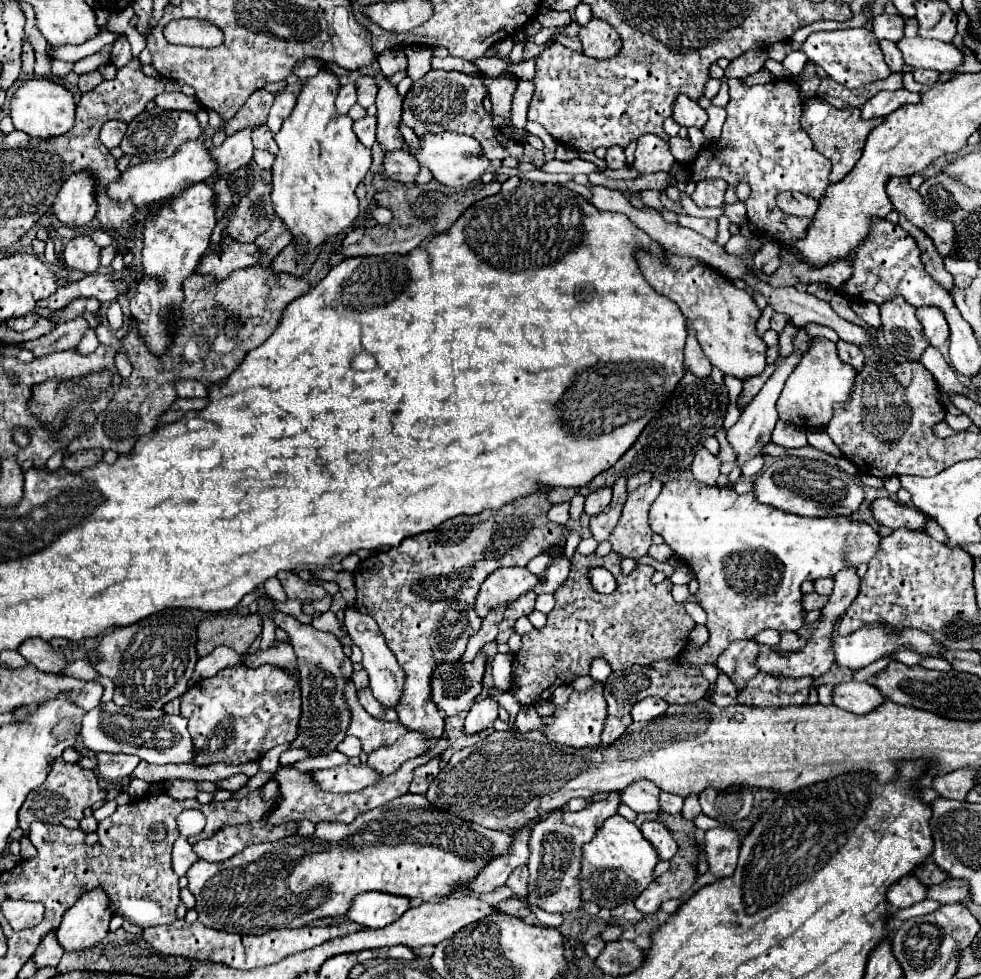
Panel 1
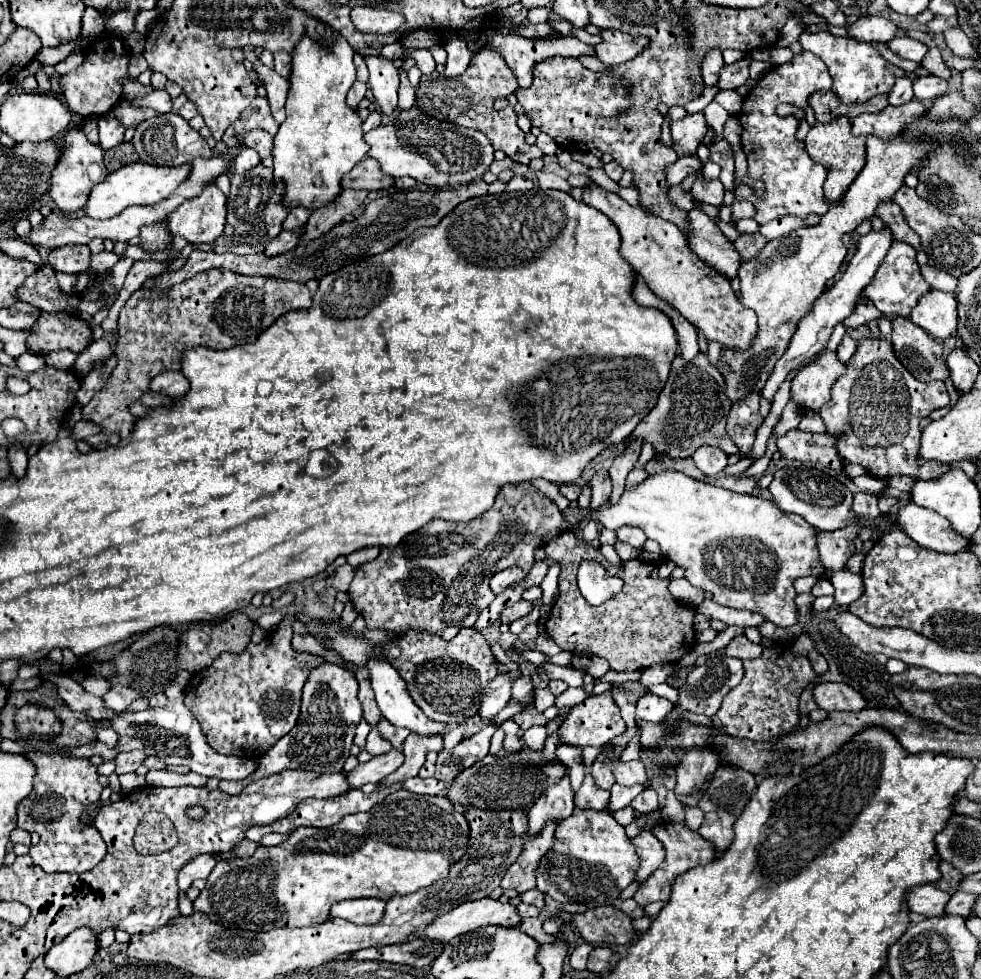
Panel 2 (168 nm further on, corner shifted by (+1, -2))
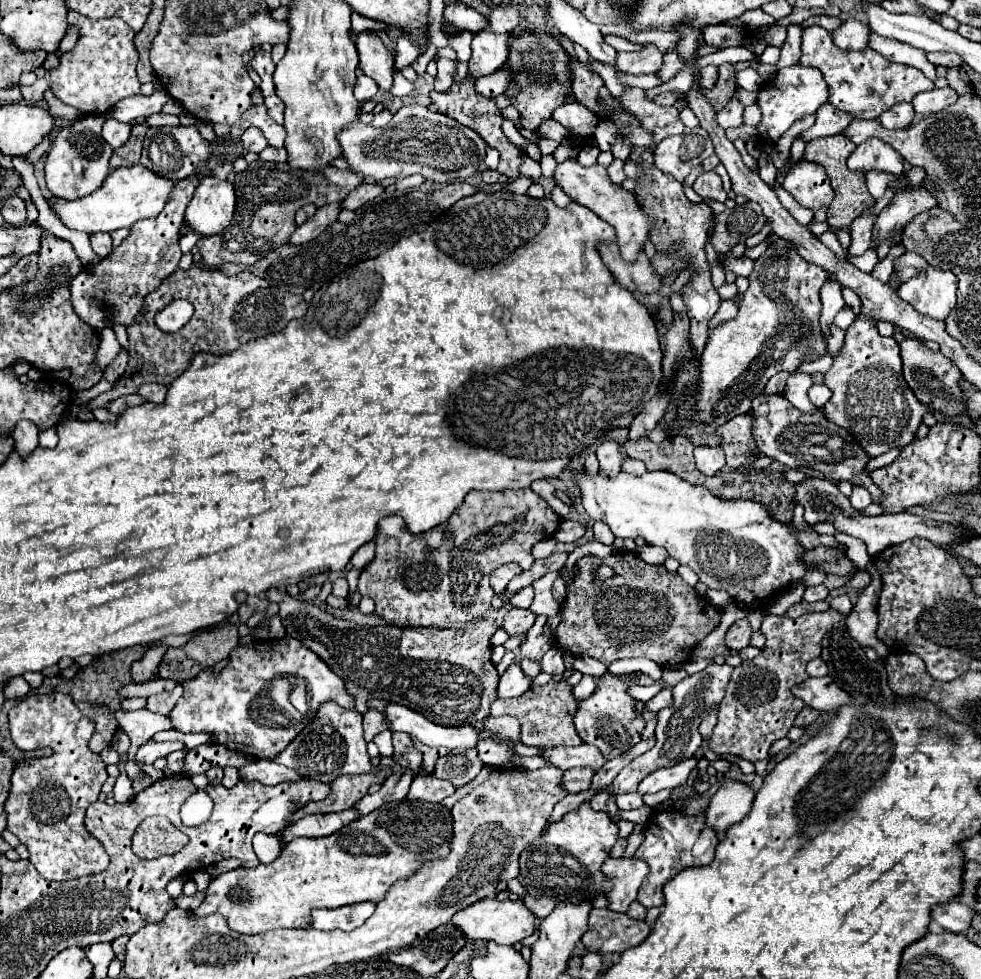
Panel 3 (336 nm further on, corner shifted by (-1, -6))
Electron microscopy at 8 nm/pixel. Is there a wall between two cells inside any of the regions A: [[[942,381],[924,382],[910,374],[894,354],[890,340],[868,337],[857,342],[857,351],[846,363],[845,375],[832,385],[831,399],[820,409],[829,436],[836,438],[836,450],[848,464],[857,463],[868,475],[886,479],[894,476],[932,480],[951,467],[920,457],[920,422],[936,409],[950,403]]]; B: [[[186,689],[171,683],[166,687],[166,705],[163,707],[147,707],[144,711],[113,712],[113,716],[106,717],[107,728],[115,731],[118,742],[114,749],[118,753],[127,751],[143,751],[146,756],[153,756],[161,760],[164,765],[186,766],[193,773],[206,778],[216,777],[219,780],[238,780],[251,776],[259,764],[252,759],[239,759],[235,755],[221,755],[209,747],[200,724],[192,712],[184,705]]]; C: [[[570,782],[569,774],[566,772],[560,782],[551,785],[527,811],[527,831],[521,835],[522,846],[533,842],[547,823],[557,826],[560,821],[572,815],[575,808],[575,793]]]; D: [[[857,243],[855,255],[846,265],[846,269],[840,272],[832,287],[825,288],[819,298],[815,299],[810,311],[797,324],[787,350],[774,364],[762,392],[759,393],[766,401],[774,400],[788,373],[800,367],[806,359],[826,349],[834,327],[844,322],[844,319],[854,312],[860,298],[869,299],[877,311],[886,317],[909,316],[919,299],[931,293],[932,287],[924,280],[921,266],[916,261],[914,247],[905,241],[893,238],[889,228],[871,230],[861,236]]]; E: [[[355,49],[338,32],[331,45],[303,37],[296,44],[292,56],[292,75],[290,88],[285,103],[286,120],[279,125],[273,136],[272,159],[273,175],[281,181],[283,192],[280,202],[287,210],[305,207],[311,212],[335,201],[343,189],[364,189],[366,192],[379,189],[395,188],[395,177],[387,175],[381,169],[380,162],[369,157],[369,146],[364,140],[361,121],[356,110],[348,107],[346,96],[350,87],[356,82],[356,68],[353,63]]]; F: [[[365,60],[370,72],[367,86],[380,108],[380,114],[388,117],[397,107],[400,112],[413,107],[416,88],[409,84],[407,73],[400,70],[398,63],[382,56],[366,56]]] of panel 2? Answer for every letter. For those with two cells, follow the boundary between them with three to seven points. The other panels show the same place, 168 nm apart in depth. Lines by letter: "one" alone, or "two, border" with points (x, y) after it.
A: one
B: one
C: one
D: two, border (893, 238), (887, 253), (869, 281), (860, 291), (861, 297)
E: two, border (368, 157), (342, 178), (343, 188)
F: two, border (399, 69), (398, 88), (397, 106)

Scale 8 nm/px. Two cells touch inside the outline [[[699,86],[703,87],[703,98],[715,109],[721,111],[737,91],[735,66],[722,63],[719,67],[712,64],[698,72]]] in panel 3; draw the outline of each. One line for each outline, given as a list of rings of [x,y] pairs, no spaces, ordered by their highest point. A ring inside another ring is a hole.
[[[722,63],[718,69],[718,79],[711,89],[703,89],[703,98],[715,109],[721,111],[726,107],[731,97],[735,96],[737,91],[737,81],[735,77],[735,66],[730,63]]]
[[[712,64],[704,67],[698,72],[699,74],[699,86],[703,89],[711,89],[714,87],[716,80],[718,79],[718,69]]]

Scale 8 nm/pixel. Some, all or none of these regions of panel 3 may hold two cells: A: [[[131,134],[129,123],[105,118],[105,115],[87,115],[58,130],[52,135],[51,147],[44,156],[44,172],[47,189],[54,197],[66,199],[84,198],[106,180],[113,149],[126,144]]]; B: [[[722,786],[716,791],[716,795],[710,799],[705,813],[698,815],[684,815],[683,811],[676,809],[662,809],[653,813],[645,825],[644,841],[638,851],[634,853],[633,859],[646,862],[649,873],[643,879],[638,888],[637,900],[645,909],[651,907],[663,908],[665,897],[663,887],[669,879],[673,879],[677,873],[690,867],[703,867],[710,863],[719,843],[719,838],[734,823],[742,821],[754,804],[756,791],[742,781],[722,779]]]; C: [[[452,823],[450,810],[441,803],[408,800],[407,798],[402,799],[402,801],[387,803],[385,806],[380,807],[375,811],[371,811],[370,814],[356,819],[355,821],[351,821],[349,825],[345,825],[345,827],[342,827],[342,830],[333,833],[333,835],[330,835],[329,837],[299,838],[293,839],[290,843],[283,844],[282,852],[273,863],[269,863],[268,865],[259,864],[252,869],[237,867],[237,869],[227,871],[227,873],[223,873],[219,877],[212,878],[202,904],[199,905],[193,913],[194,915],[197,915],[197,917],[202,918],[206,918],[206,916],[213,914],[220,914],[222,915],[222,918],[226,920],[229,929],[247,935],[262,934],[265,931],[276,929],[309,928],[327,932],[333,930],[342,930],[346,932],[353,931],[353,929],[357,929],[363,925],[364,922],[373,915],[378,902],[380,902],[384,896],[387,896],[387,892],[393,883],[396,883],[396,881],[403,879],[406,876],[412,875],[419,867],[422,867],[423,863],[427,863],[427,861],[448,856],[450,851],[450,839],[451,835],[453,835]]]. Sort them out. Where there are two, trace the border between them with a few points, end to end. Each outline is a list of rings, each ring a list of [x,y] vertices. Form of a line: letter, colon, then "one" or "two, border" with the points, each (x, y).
A: two, border (105, 118), (100, 134), (112, 149)
B: two, border (705, 813), (705, 822), (720, 836)
C: two, border (377, 903), (361, 901), (344, 904), (335, 908), (317, 907), (310, 913), (309, 927)

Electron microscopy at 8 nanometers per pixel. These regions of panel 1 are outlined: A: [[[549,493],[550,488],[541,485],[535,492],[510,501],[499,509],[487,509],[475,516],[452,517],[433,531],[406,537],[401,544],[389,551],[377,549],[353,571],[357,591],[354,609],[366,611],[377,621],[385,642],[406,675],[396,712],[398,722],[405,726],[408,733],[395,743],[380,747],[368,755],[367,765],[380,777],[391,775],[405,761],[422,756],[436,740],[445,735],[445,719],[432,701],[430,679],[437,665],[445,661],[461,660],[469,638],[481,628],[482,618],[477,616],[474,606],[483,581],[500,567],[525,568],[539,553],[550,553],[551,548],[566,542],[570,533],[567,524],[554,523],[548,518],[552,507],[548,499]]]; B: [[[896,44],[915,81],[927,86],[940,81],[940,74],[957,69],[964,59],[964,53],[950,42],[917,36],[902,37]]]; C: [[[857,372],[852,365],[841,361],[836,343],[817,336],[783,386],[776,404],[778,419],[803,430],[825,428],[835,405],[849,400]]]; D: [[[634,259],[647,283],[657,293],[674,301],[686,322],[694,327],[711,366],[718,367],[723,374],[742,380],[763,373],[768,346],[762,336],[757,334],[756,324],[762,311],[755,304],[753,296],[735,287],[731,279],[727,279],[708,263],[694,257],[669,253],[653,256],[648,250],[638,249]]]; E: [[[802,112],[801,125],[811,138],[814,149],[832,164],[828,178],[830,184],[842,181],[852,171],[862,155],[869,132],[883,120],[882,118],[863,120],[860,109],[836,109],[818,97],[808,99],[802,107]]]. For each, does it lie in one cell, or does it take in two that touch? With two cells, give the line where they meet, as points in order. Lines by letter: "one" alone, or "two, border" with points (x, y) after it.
A: two, border (408, 731), (419, 731), (425, 737), (434, 737), (436, 739)
B: two, border (912, 69), (936, 69), (940, 73)
C: one
D: one
E: one

